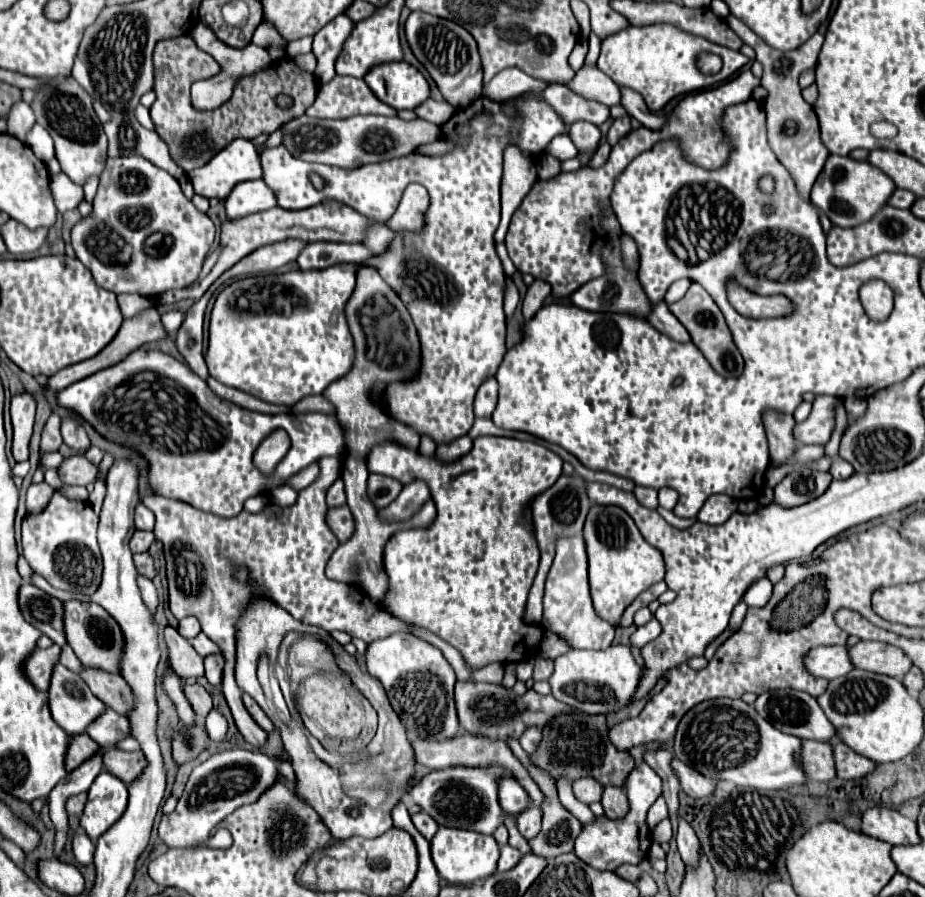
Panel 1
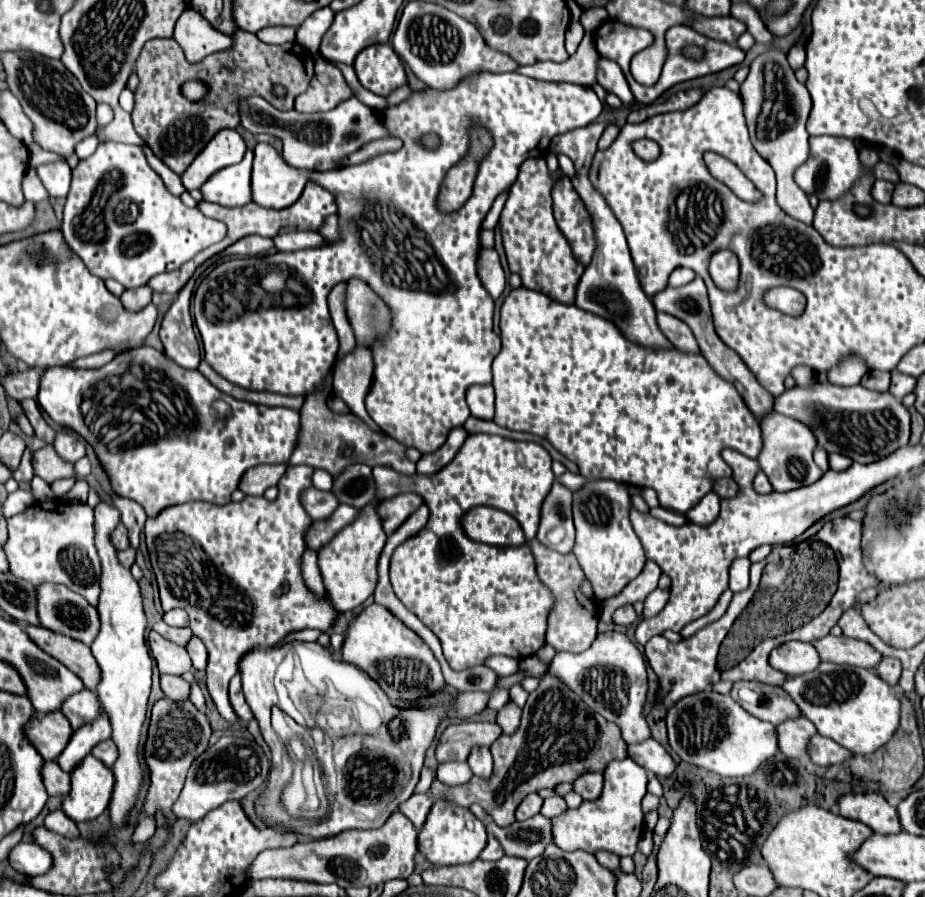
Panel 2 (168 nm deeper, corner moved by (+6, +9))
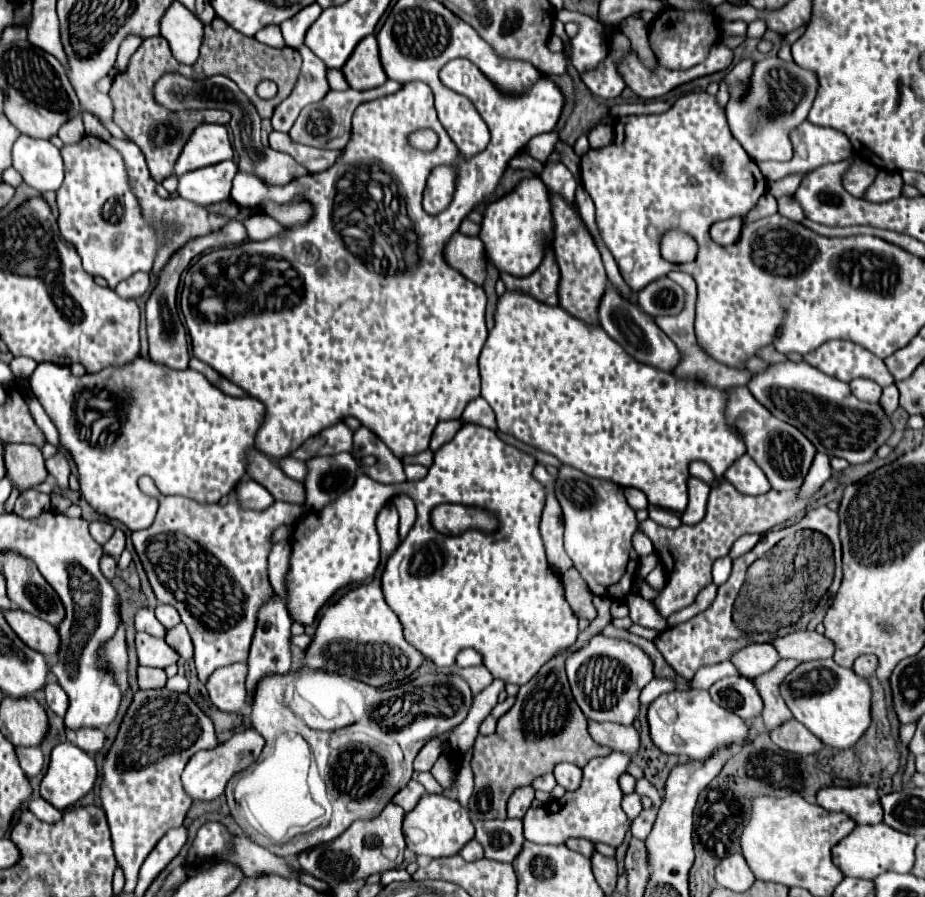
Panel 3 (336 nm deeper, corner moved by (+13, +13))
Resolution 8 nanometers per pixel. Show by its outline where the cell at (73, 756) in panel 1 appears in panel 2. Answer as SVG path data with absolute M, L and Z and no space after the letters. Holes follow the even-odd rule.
M62 712L36 716L36 720L28 724L26 732L46 762L54 762L60 756L60 752L68 746L68 740L74 734L72 726L68 724Z

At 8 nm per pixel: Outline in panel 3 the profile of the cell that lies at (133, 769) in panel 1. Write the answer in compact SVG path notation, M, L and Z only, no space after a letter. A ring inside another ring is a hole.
M65 728L65 734L67 734L67 740L71 740L75 746L79 746L89 754L99 752L105 742L105 736L99 728L77 728L77 730Z

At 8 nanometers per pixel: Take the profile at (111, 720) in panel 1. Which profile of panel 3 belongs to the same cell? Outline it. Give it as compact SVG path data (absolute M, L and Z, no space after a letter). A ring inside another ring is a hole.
M47 682L47 686L43 688L45 690L45 700L47 700L47 706L57 714L57 716L65 716L67 708L69 708L69 698L65 696L65 690L57 684L57 682Z

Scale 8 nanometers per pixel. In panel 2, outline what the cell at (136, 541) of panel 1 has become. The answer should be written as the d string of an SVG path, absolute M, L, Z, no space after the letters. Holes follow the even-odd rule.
M120 524L116 528L116 532L112 532L112 544L116 544L118 550L126 550L130 546L130 542L128 542L128 530L126 530L124 524Z

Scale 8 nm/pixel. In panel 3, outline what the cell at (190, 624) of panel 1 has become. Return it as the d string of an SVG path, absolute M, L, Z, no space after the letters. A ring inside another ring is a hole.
M157 604L157 608L155 608L155 616L157 616L157 620L159 620L167 630L173 628L173 626L177 626L177 624L181 622L177 610L175 610L173 606L169 606L169 604Z

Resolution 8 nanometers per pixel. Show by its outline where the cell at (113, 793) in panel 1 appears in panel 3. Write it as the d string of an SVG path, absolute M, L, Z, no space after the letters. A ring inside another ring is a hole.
M61 742L53 748L51 752L51 760L49 760L49 768L47 768L47 774L43 776L41 780L41 786L39 786L39 794L49 802L53 804L55 808L59 810L65 810L67 806L75 804L79 798L83 798L95 784L95 778L97 778L97 766L95 766L95 760L83 752L81 748L77 748L75 744L69 744L69 742Z

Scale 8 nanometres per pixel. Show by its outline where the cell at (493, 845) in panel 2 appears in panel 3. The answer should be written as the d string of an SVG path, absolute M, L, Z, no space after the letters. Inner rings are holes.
M469 840L461 850L459 850L459 856L465 860L465 862L473 862L473 860L481 860L483 858L483 852L481 852L481 844L477 844L477 840Z

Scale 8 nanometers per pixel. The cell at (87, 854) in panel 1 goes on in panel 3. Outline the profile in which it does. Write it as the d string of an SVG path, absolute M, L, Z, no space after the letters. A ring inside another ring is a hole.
M35 798L29 800L29 810L43 822L59 822L61 820L61 810L57 810L55 806L51 806L49 802L45 802L43 798Z

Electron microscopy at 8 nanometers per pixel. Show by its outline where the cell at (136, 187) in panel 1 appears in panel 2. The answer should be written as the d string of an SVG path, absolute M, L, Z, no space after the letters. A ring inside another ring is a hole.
M100 144L90 158L80 160L78 168L72 172L72 188L60 230L66 244L82 258L94 276L102 280L114 278L126 288L144 286L156 274L178 270L198 252L220 242L226 232L222 222L206 218L198 208L188 208L178 196L170 194L162 178L150 168L144 150L128 144Z

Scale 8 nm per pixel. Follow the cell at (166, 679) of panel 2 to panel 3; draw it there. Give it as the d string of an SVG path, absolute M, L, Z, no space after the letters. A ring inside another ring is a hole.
M139 666L137 668L137 682L139 682L139 688L141 690L147 690L147 688L163 688L165 682L167 682L167 676L159 668Z

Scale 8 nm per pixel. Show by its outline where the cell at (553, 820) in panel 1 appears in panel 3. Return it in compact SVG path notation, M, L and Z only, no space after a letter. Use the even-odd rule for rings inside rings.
M497 820L497 822L473 822L475 840L483 846L485 858L497 862L513 862L521 844L525 842L521 820Z

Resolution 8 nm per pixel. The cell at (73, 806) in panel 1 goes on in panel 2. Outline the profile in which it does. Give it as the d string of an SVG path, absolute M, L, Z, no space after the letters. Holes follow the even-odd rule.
M44 764L44 786L48 796L56 796L56 798L64 798L70 794L70 776L66 772L60 770L60 766L54 764Z

